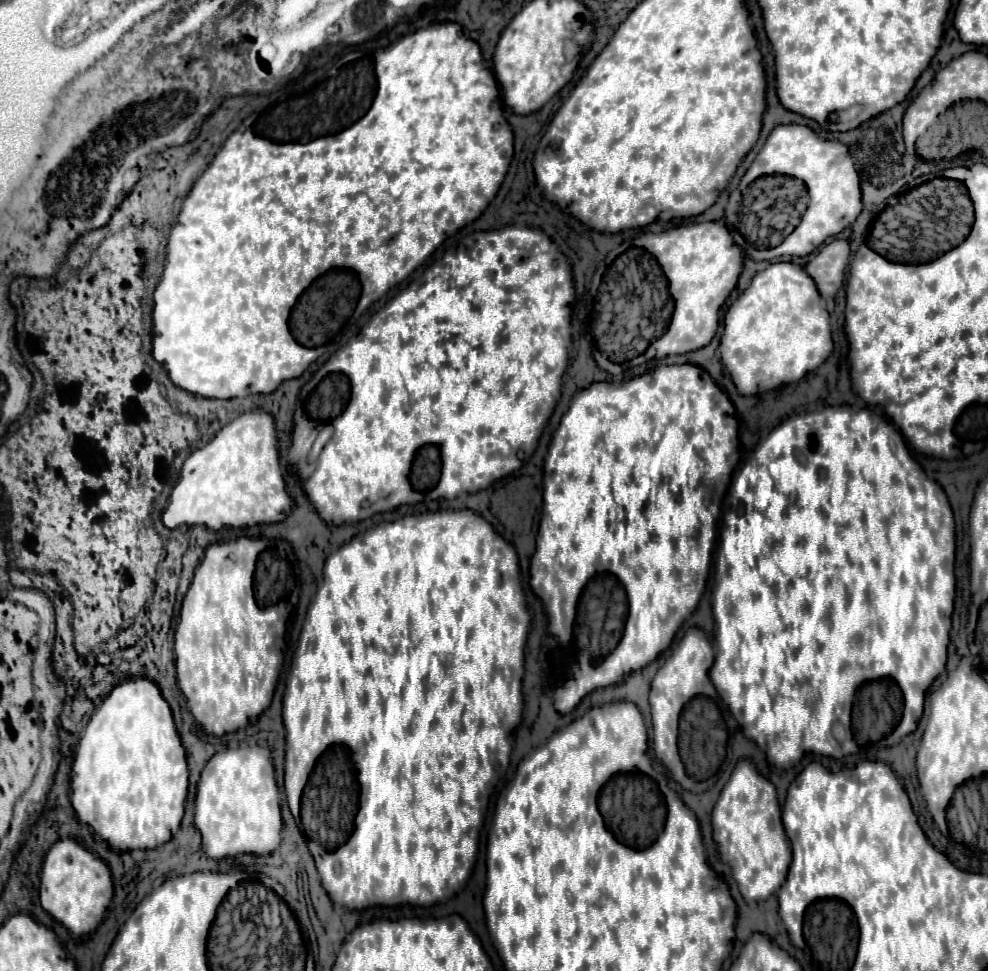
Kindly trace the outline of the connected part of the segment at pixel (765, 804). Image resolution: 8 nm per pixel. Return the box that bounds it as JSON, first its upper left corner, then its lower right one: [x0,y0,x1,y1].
[712,758,792,900]

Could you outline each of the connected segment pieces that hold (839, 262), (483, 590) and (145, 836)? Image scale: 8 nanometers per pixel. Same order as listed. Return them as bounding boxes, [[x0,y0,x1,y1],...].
[[806,238,850,298],[282,510,532,910],[72,678,188,850]]

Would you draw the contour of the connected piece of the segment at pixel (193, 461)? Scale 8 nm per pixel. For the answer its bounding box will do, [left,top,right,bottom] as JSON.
[162,410,292,530]

